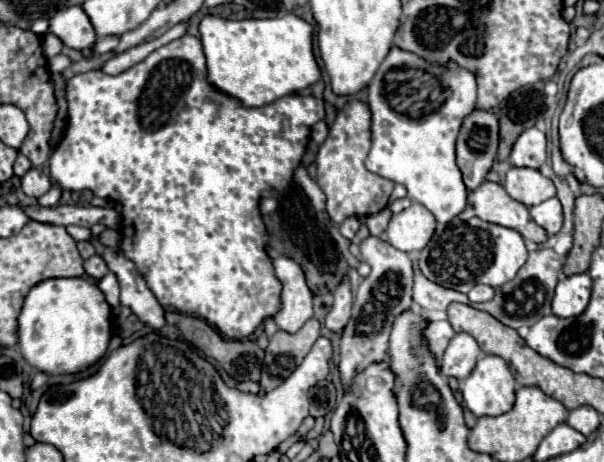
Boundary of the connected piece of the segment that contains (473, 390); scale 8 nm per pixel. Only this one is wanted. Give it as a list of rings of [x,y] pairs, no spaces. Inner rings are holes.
[[[483,355],[473,373],[461,381],[465,407],[477,415],[503,415],[515,403],[515,377],[501,357]]]

